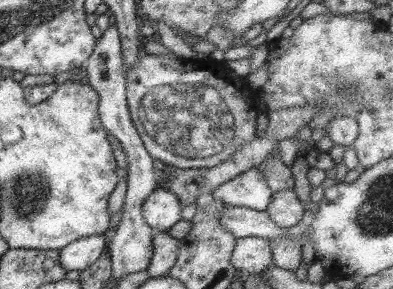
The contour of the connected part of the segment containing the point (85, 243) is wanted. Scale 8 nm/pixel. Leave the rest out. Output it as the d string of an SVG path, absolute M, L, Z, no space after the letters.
M104 233L100 235L92 235L92 237L80 237L74 243L68 243L66 247L60 249L60 267L68 273L68 271L86 271L86 267L90 267L94 261L98 261L98 257L102 255L102 251L106 249L106 237Z

